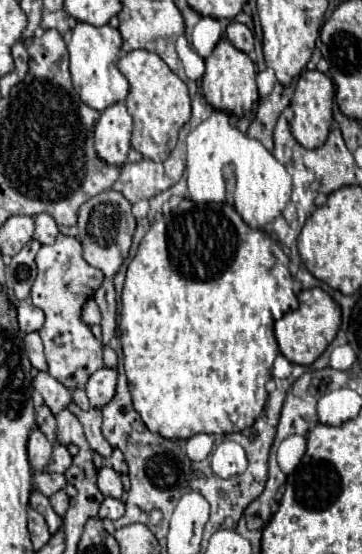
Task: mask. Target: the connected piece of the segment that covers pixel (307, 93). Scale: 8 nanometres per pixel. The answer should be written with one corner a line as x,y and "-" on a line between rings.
305,71
299,77
297,87
295,87
295,95
293,95
293,101
291,101
291,109
293,109
295,117
293,117
293,121
289,125
291,125
293,137
303,147
317,149
317,147
321,147
325,143
325,139
329,135
331,121
333,121
333,95
335,95
333,83
325,73
321,73
321,71

